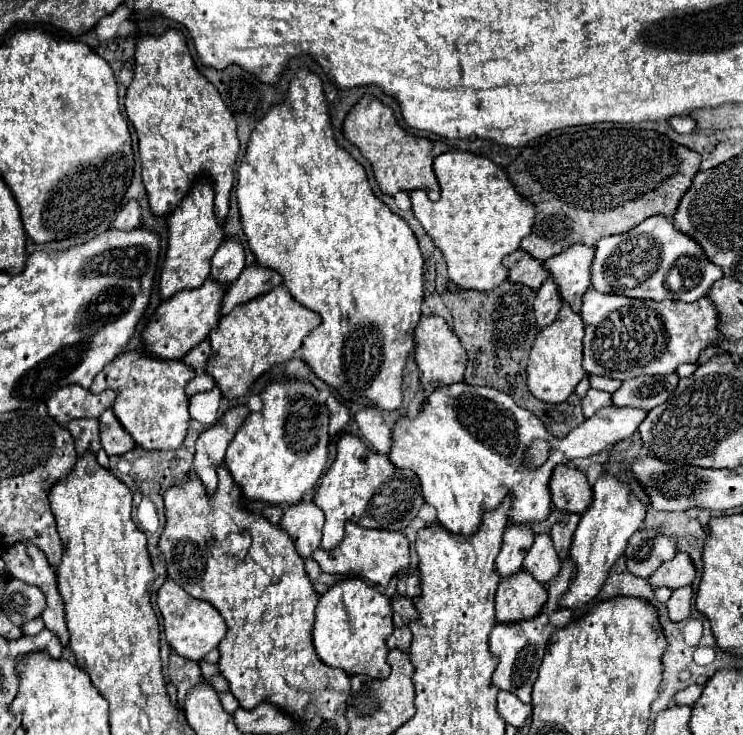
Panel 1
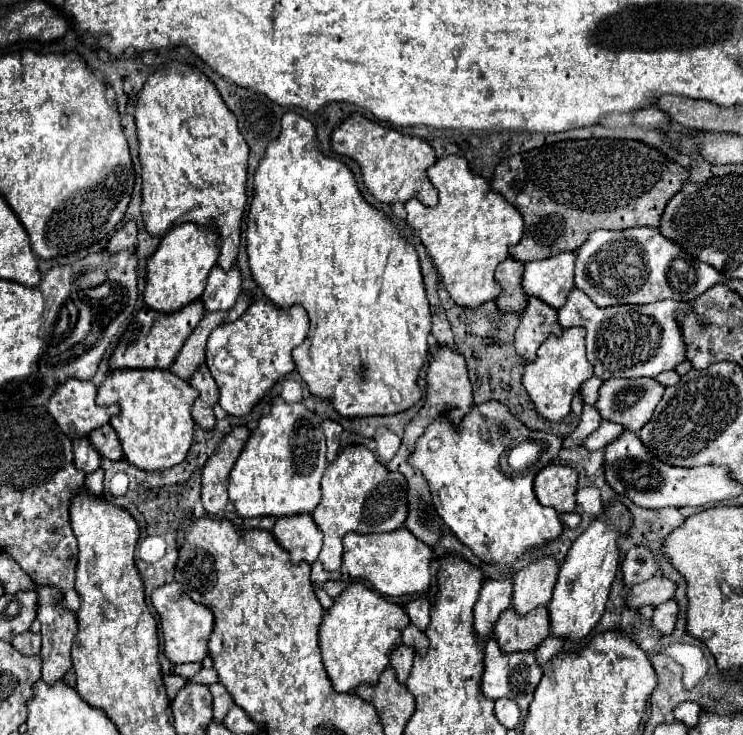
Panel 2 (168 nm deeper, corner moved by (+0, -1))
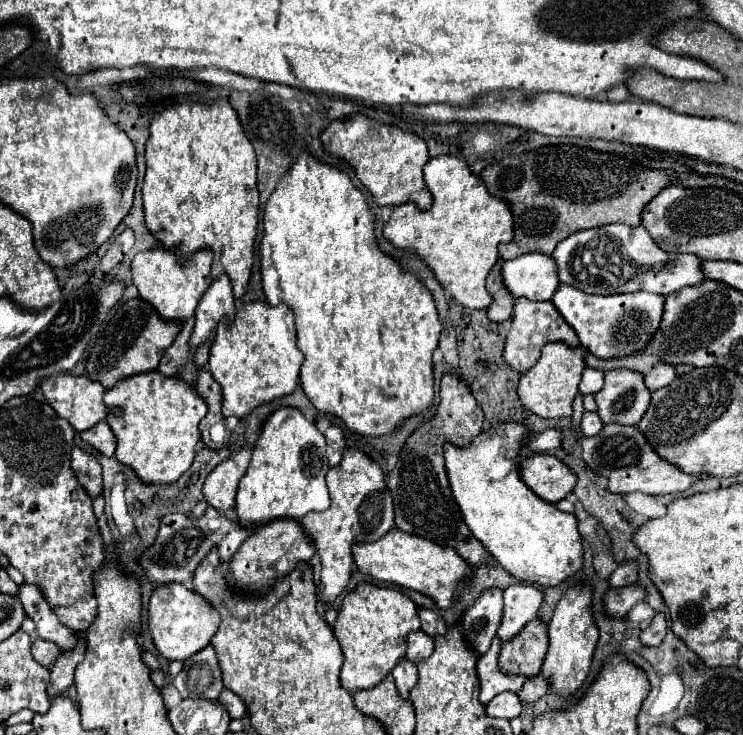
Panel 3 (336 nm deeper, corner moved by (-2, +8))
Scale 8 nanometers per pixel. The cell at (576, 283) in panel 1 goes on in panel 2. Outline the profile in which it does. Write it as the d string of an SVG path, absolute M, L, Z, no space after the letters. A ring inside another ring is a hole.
M560 253L542 261L524 263L522 289L528 297L536 297L558 309L574 289L572 287L574 253Z

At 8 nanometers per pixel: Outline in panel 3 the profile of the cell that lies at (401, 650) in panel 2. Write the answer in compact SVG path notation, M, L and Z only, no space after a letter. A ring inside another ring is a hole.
M402 658L402 662L398 662L398 666L394 666L392 676L396 680L398 692L402 698L408 698L408 692L412 690L412 686L418 682L418 672L416 672L416 664L412 664L408 658Z

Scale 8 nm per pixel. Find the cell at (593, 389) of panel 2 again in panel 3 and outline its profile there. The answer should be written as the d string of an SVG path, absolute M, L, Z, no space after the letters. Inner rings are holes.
M586 368L582 374L582 382L580 382L580 394L596 394L604 384L604 372L602 370L594 370L594 368Z

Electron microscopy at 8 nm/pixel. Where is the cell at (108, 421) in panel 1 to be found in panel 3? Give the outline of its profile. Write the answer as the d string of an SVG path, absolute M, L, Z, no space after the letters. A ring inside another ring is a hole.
M106 420L98 422L98 426L94 426L86 432L80 432L80 438L86 444L100 450L104 456L114 456L114 452L116 452L116 438L114 438L114 432L110 430Z

